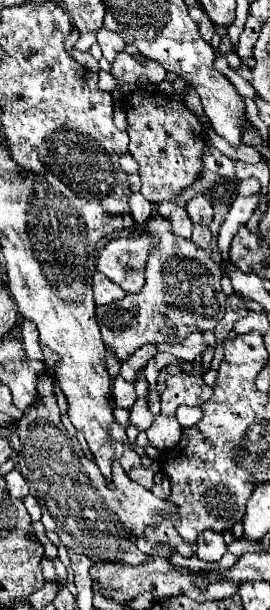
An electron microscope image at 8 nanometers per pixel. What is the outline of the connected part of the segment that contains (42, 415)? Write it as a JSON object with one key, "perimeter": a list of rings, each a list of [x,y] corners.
{"perimeter":[[[46,348],[46,376],[38,382],[40,402],[26,410],[16,426],[16,434],[22,442],[18,452],[18,470],[28,480],[30,494],[42,508],[42,524],[46,530],[58,534],[68,552],[84,554],[92,562],[106,560],[130,566],[146,564],[148,556],[142,554],[134,542],[146,532],[146,528],[156,528],[164,520],[162,514],[176,520],[176,504],[154,496],[150,490],[130,480],[120,464],[112,466],[112,486],[108,486],[96,462],[84,456],[78,440],[70,440],[64,424],[60,422],[52,380],[48,378],[48,368],[54,368],[56,362],[58,356]]]}

